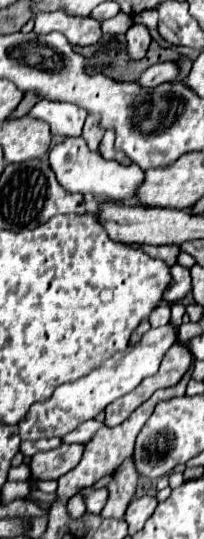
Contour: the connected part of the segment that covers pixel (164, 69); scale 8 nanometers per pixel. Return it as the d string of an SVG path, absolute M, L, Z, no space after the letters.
M167 61L167 63L157 63L157 65L151 65L141 77L137 83L141 83L145 89L153 89L157 87L159 83L165 83L165 81L173 81L177 79L179 75L179 63L177 61Z

